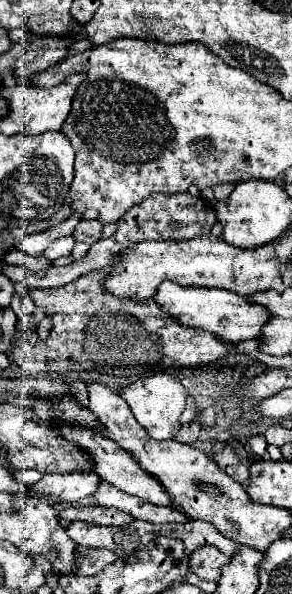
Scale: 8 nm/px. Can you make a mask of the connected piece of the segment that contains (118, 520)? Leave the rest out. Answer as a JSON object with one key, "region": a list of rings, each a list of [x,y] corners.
{"region":[[[69,507],[59,511],[59,517],[63,521],[87,521],[95,525],[127,525],[133,521],[131,515],[125,515],[117,509],[107,507]]]}

